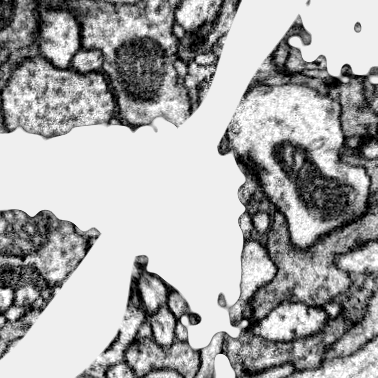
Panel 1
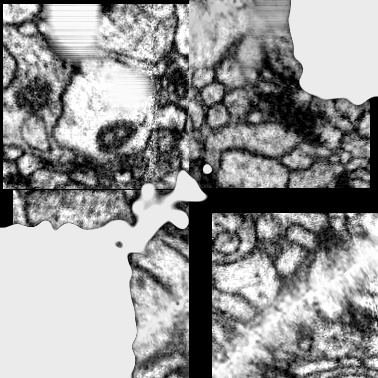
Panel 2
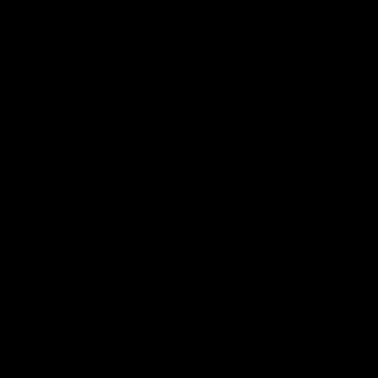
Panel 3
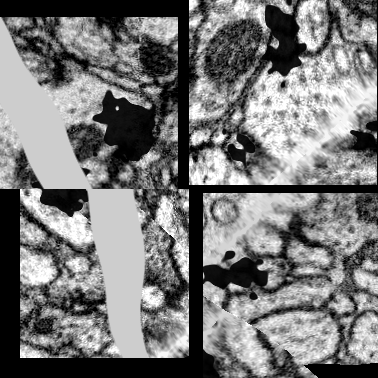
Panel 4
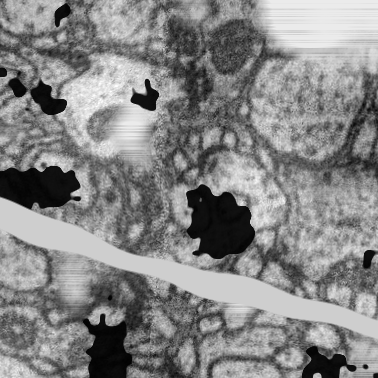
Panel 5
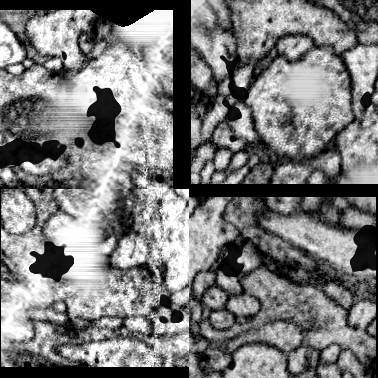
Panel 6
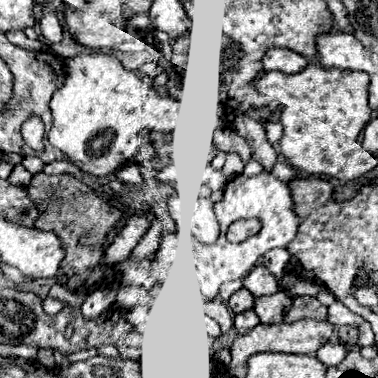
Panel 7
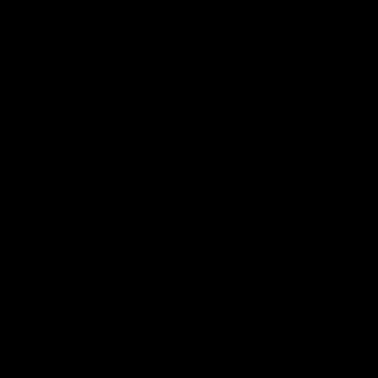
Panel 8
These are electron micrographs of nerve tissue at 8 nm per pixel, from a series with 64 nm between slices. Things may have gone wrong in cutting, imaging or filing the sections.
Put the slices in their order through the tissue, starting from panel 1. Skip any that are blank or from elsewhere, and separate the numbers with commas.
1, 4, 5, 7, 2, 6

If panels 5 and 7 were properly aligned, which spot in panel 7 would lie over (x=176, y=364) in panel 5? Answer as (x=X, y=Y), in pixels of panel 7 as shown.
(x=217, y=361)

